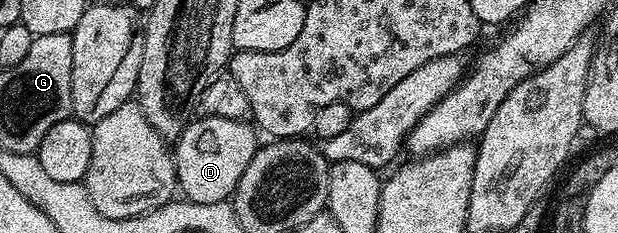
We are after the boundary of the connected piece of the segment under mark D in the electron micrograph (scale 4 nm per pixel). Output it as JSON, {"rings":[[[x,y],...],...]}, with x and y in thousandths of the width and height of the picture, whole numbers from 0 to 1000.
{"rings":[[[350,498],[311,511],[280,618],[288,820],[314,876],[358,876],[372,863],[380,837],[380,803],[390,781],[390,747],[396,747],[396,712],[403,712],[413,657],[413,584],[416,588],[414,554],[390,515]]]}

